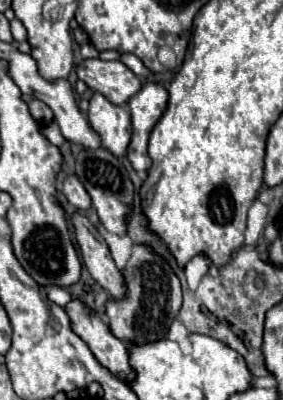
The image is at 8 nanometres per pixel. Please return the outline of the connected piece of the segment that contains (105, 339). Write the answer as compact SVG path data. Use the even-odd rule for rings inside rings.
M73 300L65 310L71 318L73 330L91 346L91 352L99 364L121 382L133 382L135 370L129 364L129 350L107 330L103 318L81 300Z

